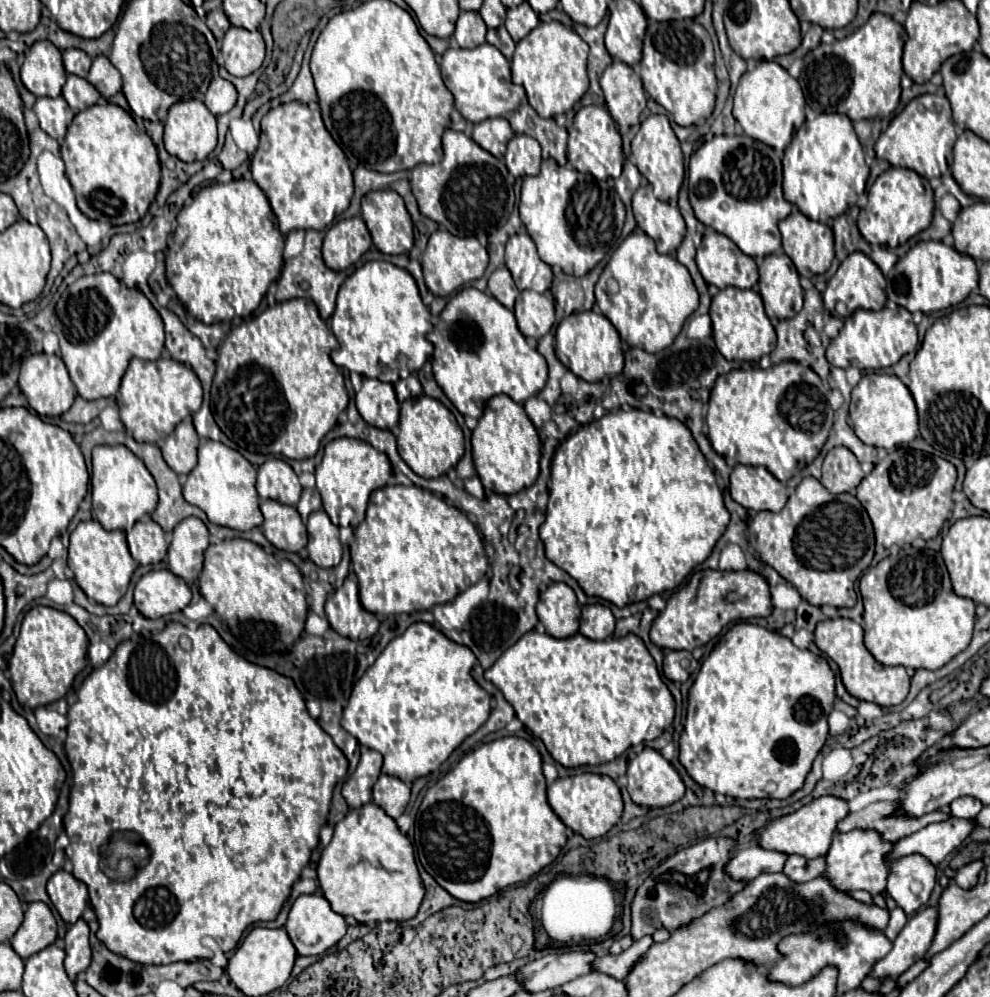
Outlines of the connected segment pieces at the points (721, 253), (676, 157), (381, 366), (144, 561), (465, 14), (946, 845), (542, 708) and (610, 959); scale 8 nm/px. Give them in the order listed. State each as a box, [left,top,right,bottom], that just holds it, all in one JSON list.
[[696,231,758,289],[632,115,684,203],[330,261,434,383],[126,517,166,565],[454,11,486,49],[886,817,974,865],[484,631,674,767],[594,937,652,981]]

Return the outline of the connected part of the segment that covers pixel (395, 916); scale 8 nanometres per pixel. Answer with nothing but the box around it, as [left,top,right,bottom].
[318,803,424,923]

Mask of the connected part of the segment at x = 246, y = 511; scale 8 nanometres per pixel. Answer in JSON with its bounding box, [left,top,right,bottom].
[184,441,262,531]

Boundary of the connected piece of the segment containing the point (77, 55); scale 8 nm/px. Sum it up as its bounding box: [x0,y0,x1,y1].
[62,49,92,77]

